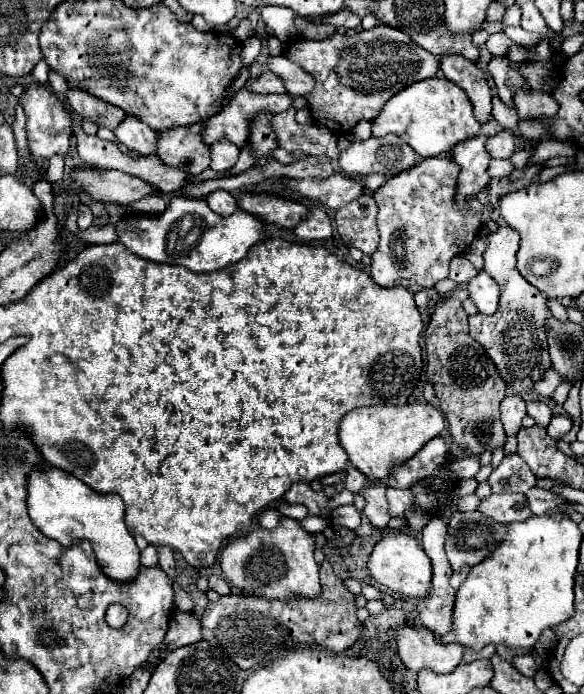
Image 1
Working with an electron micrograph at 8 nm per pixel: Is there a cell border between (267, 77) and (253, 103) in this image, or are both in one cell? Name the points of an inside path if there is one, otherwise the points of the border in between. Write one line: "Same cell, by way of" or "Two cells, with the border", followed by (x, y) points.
Two cells, with the border (244, 88), (247, 89), (249, 92), (254, 92), (255, 94), (260, 95), (286, 93)

